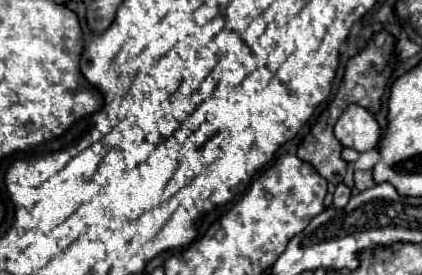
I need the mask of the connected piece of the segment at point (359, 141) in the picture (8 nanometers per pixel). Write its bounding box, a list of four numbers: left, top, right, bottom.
[335,105,381,153]

